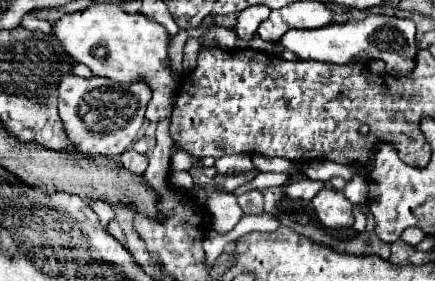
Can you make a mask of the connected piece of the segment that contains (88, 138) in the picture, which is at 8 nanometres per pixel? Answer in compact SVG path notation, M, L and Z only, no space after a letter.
M66 74L58 84L60 120L64 120L64 128L76 144L74 150L86 156L120 156L136 140L150 98L152 90L142 80L118 84L102 76L80 78Z

